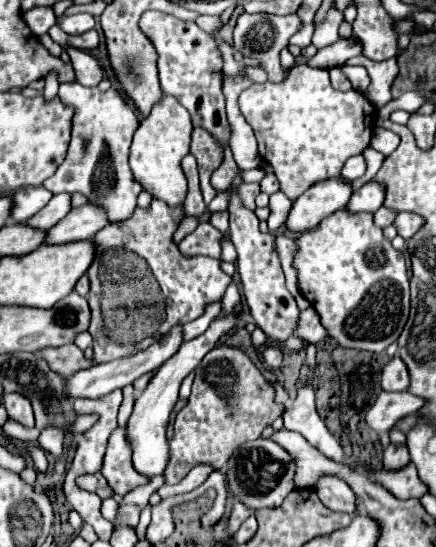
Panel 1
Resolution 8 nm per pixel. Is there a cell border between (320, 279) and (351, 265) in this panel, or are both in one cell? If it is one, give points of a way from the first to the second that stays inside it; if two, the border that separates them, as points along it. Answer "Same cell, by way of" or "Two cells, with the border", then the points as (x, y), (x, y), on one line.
Same cell, by way of (335, 276)

